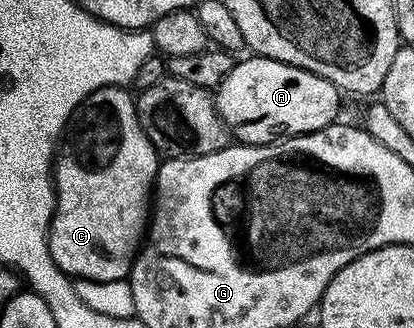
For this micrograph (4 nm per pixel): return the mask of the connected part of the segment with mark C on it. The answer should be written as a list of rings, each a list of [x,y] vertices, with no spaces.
[[[106,87],[90,93],[81,106],[75,110],[69,119],[67,126],[69,141],[73,145],[62,144],[56,150],[53,163],[53,187],[55,190],[55,204],[53,206],[53,221],[49,225],[49,250],[51,259],[61,269],[61,272],[73,279],[83,281],[123,281],[133,271],[133,263],[137,259],[138,252],[143,244],[143,238],[147,233],[147,226],[151,216],[151,194],[155,189],[157,179],[157,166],[159,154],[157,148],[147,139],[147,135],[141,130],[139,115],[137,114],[137,102],[134,94],[125,87]]]

